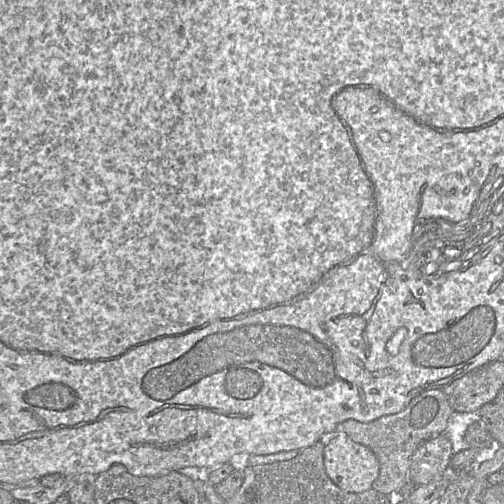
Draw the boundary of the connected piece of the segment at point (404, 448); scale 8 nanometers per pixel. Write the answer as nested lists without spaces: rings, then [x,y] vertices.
[[[430,389],[414,397],[402,411],[364,423],[349,419],[337,425],[336,431],[346,433],[354,442],[362,444],[377,457],[379,475],[372,488],[394,496],[409,481],[412,456],[424,442],[445,435],[448,419],[454,410],[441,389]]]

